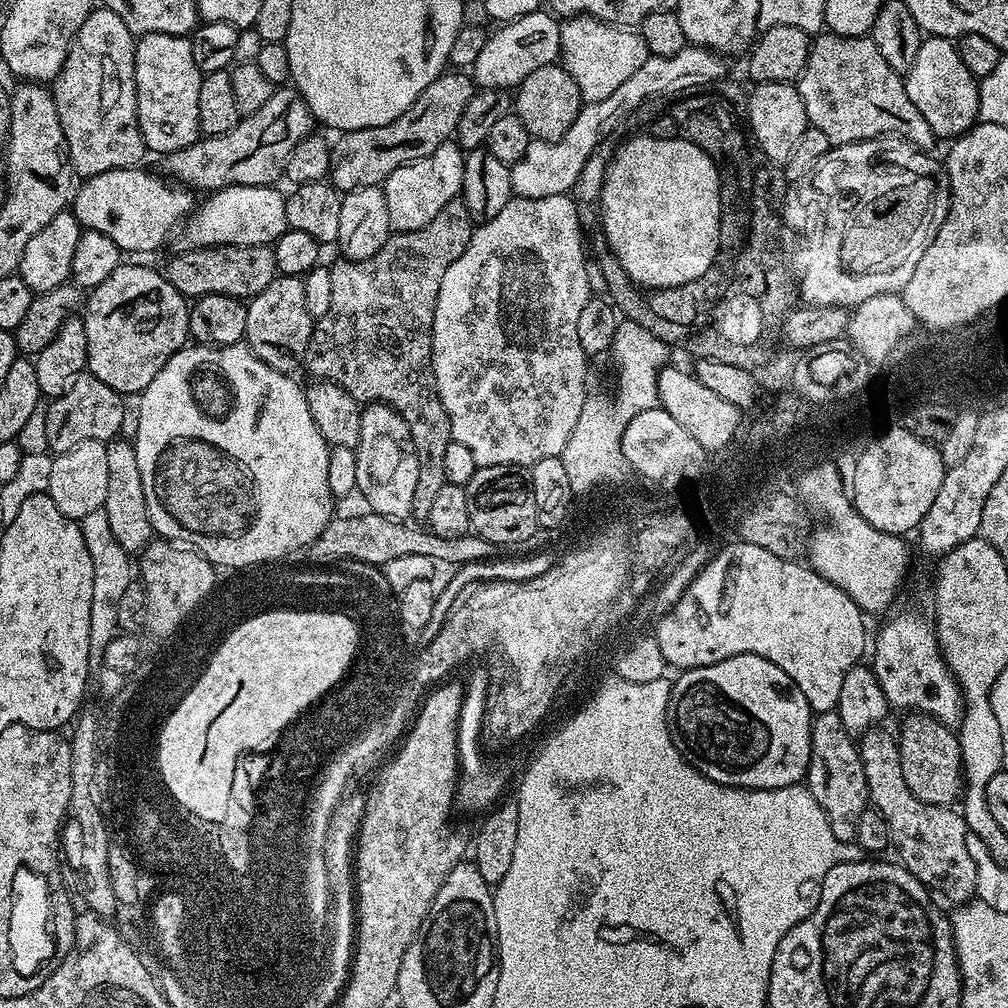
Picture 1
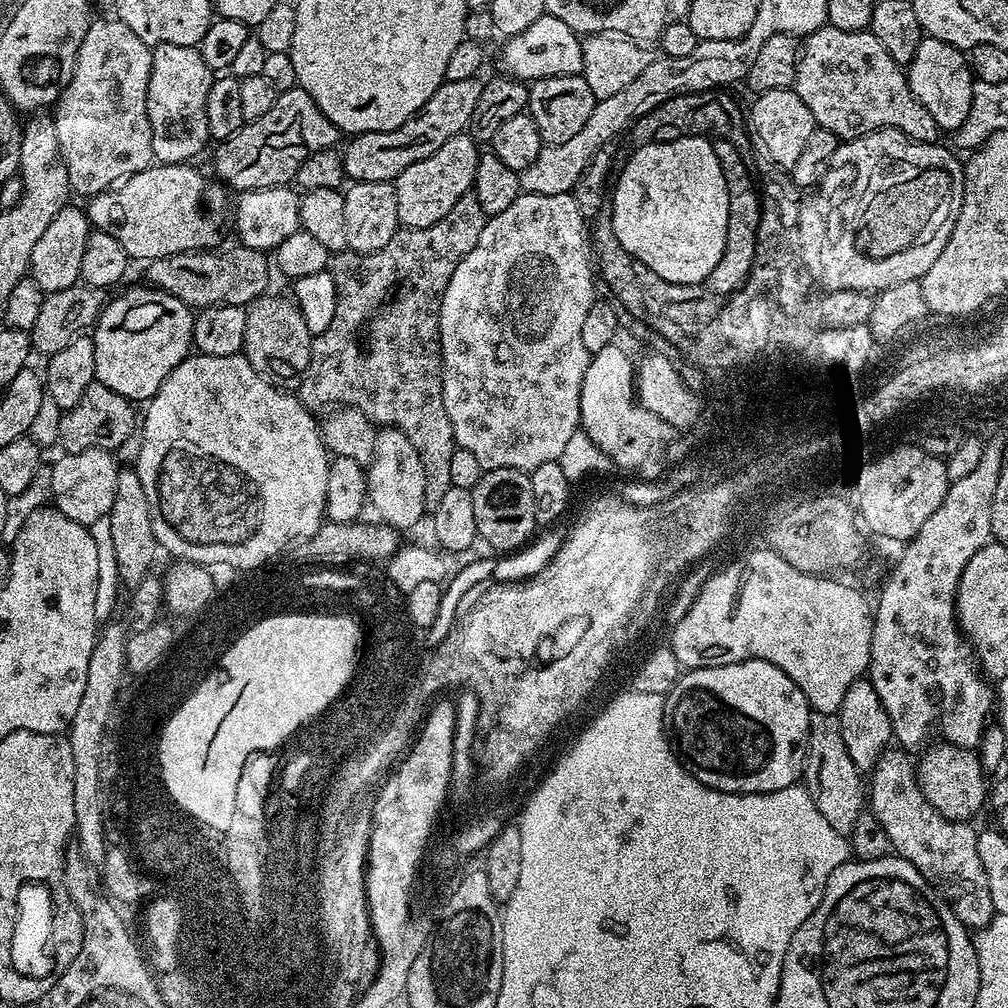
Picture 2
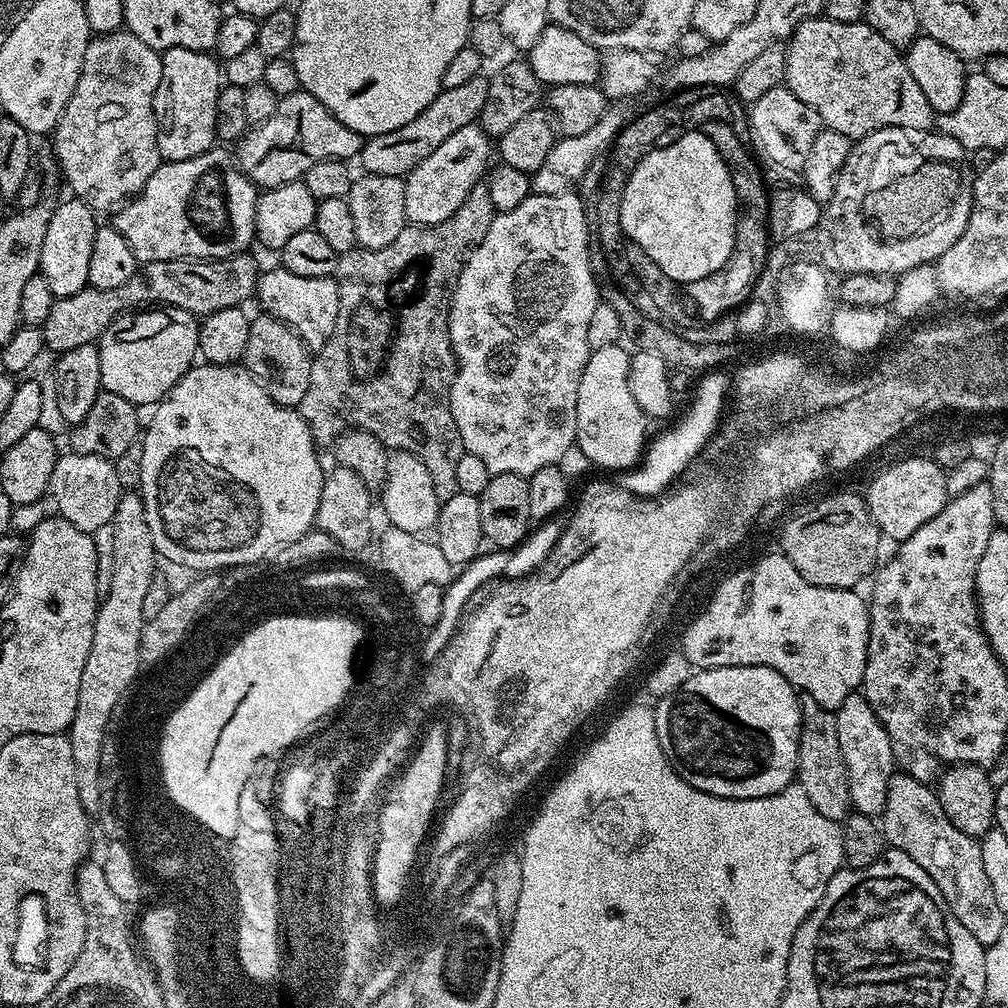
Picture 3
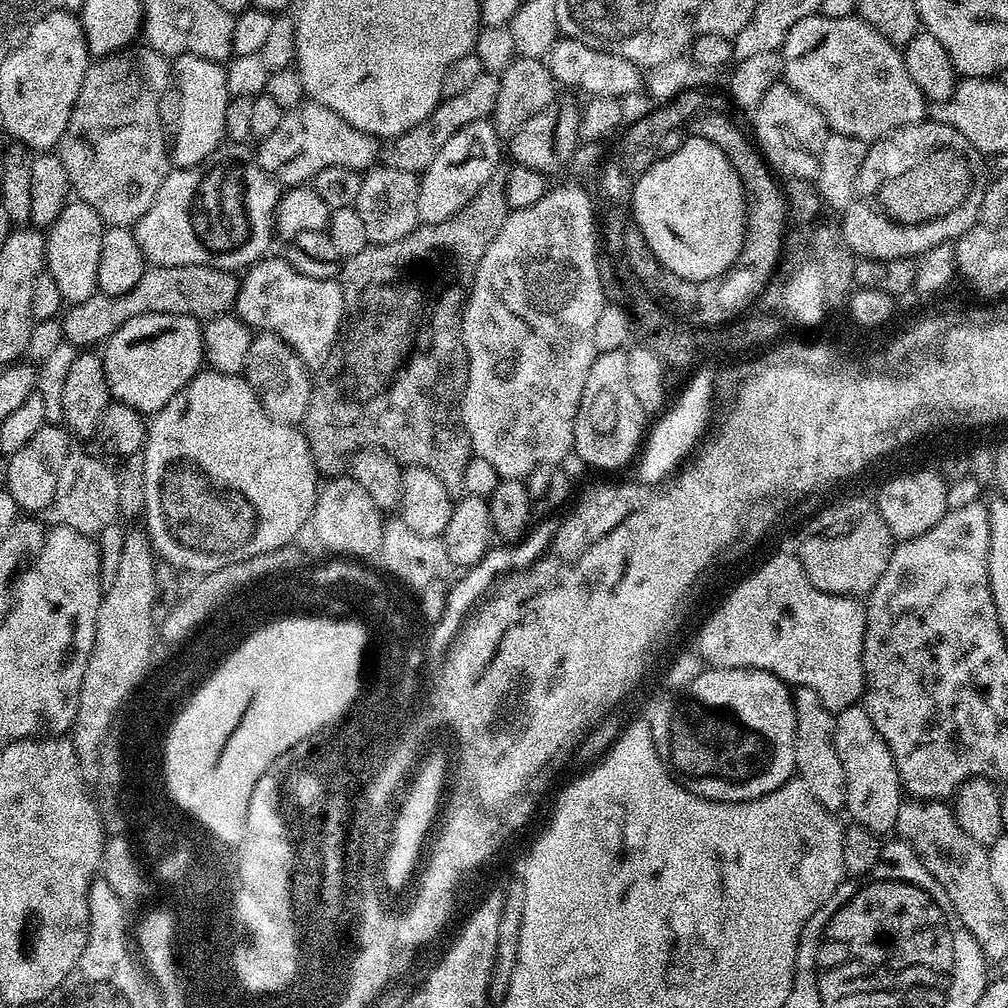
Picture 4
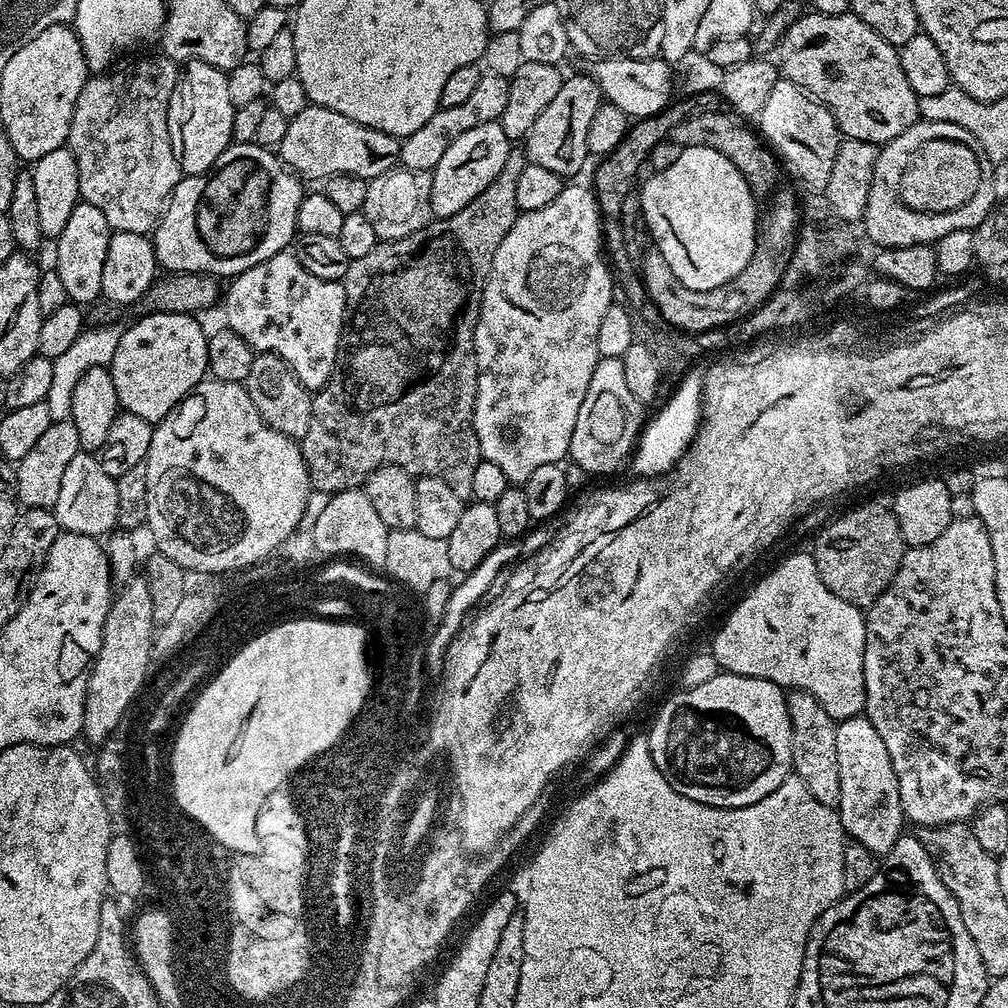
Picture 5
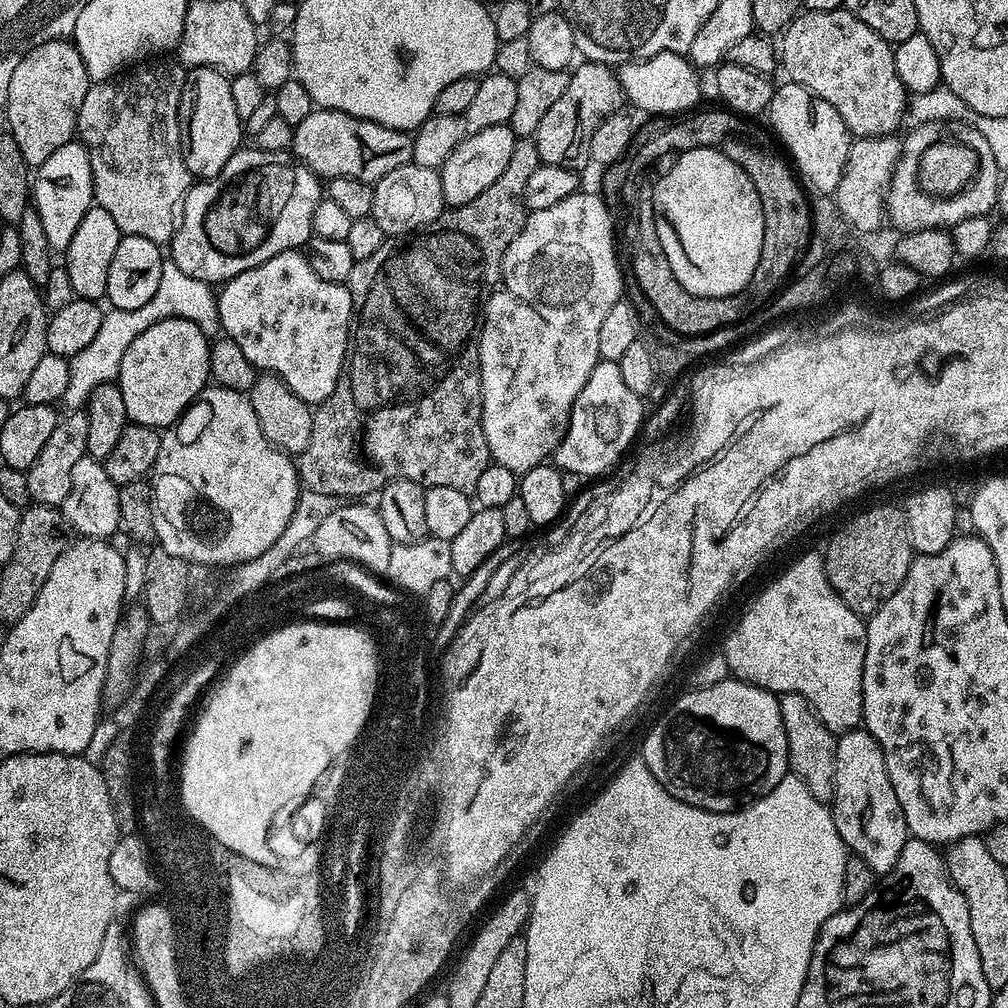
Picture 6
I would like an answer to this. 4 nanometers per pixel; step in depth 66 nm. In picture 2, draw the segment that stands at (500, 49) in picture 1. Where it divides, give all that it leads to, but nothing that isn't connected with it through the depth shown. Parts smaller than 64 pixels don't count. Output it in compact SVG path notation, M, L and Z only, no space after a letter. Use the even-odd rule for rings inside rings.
M550 15L538 17L524 30L507 37L500 52L500 64L509 77L519 81L531 82L551 76L574 76L583 73L581 37L562 18Z

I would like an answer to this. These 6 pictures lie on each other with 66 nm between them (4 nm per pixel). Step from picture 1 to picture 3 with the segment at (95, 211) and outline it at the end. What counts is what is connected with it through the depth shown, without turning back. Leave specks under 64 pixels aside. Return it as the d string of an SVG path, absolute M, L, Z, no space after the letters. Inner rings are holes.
M214 146L206 154L198 154L198 158L186 158L182 162L161 162L143 188L115 213L117 216L110 220L111 227L126 238L140 264L163 260L221 260L251 249L248 247L256 240L258 189L236 167L233 153L224 148L227 147Z

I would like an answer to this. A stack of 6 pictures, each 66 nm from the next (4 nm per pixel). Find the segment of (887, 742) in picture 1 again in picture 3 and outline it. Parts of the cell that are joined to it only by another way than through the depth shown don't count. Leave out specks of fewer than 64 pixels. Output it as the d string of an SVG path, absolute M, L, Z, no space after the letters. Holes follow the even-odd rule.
M903 774L889 777L886 802L879 814L878 825L888 848L910 854L910 858L934 878L934 886L938 886L954 918L958 918L980 944L993 944L1003 934L1006 918L1002 906L998 906L998 898L994 898L994 886L990 886L990 878L986 878L979 839L962 834L962 830L946 818L946 810L942 810L935 791L925 781Z

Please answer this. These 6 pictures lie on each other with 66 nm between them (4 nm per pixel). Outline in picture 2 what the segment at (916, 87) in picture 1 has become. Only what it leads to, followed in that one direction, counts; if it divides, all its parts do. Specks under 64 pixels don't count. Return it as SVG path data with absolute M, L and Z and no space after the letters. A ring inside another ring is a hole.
M925 35L918 50L914 50L914 58L906 66L906 75L914 98L918 98L922 106L926 106L926 111L930 113L930 118L934 118L937 129L955 130L966 122L966 114L970 112L972 101L974 77L969 57L961 49Z

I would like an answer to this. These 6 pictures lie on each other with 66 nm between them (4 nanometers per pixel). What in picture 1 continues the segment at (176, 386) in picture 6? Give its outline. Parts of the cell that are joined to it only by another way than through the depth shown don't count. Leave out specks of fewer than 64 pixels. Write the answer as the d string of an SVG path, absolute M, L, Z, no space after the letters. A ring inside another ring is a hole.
M121 262L114 274L106 278L106 282L87 293L86 303L82 308L88 351L87 371L96 375L98 382L106 382L106 386L110 386L110 390L115 392L143 392L146 386L150 386L150 382L154 382L154 374L158 374L158 370L166 366L166 362L177 350L189 343L189 307L189 301L168 281L163 271L156 269L155 272L144 264Z

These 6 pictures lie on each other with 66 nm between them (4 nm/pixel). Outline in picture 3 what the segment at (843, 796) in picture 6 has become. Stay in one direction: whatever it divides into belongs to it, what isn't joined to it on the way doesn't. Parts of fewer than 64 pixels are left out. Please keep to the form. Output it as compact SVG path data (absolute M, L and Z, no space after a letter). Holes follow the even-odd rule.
M859 691L850 693L842 702L842 706L835 709L835 714L838 750L842 750L842 762L846 766L851 807L862 815L879 817L886 802L888 779L894 774L890 738L882 722L874 714L870 702Z

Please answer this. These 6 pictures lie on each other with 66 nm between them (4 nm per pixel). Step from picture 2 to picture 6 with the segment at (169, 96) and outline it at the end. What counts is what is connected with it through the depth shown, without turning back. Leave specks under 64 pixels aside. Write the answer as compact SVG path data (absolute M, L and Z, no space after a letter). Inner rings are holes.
M193 67L187 74L186 95L182 100L180 119L180 152L193 178L209 180L226 166L226 162L241 147L242 119L231 98L231 79L214 68Z

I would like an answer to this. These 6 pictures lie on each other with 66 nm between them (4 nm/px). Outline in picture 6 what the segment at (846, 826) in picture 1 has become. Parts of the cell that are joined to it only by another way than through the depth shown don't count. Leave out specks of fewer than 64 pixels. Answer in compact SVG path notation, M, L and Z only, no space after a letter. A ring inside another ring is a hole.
M785 692L779 697L782 710L782 726L786 726L788 739L788 762L791 775L799 778L814 794L814 798L831 801L836 789L836 736L818 718L818 714L810 706L802 694Z

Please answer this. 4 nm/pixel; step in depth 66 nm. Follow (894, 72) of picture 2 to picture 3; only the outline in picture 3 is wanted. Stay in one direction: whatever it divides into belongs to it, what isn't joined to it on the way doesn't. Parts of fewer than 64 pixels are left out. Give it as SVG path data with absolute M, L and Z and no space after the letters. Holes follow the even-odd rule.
M827 18L801 20L800 25L792 31L791 36L789 36L786 41L784 57L786 58L784 84L798 98L802 98L802 102L806 102L806 106L810 106L810 110L814 110L818 114L818 118L823 127L834 130L838 134L842 134L849 138L869 136L874 130L882 130L883 128L929 130L933 127L934 113L930 106L930 102L926 102L926 94L922 94L922 90L918 87L918 82L914 82L914 74L910 74L907 59L902 55L901 49L890 46L890 42L886 42L886 38L882 38L882 34L874 34L874 30L870 30L870 26L866 23L834 22Z

